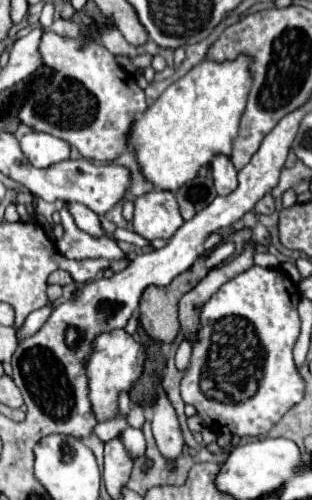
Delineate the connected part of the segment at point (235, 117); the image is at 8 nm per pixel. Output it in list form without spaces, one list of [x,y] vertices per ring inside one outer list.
[[[248,55],[222,63],[206,57],[182,79],[172,83],[154,105],[134,121],[130,145],[136,151],[146,179],[152,181],[156,189],[176,191],[174,187],[182,187],[194,179],[199,169],[209,164],[217,153],[230,155],[252,87],[250,63],[252,59]]]

